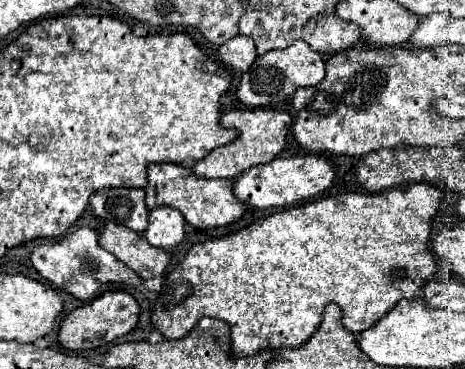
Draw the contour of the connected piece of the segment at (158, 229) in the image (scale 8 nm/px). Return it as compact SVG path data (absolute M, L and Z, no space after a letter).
M159 206L149 212L149 226L143 232L151 246L171 248L183 240L185 220L171 206Z

